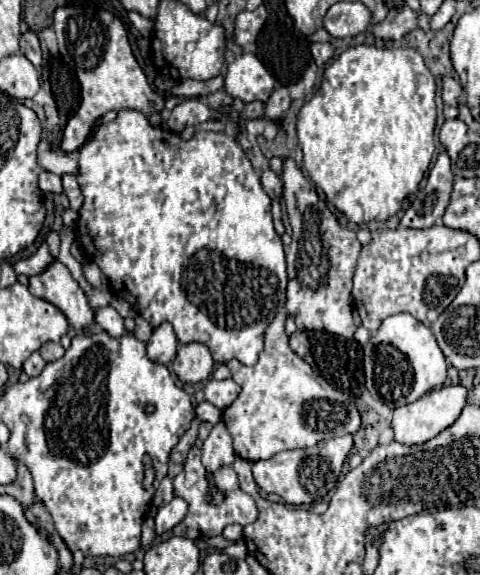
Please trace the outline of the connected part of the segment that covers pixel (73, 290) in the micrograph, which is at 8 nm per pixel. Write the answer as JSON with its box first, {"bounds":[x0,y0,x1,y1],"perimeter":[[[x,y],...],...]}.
{"bounds":[28,259,94,331],"perimeter":[[[54,259],[42,273],[28,277],[28,289],[32,295],[54,303],[76,331],[88,329],[94,321],[94,311],[88,305],[86,293],[76,283],[66,265]]]}

